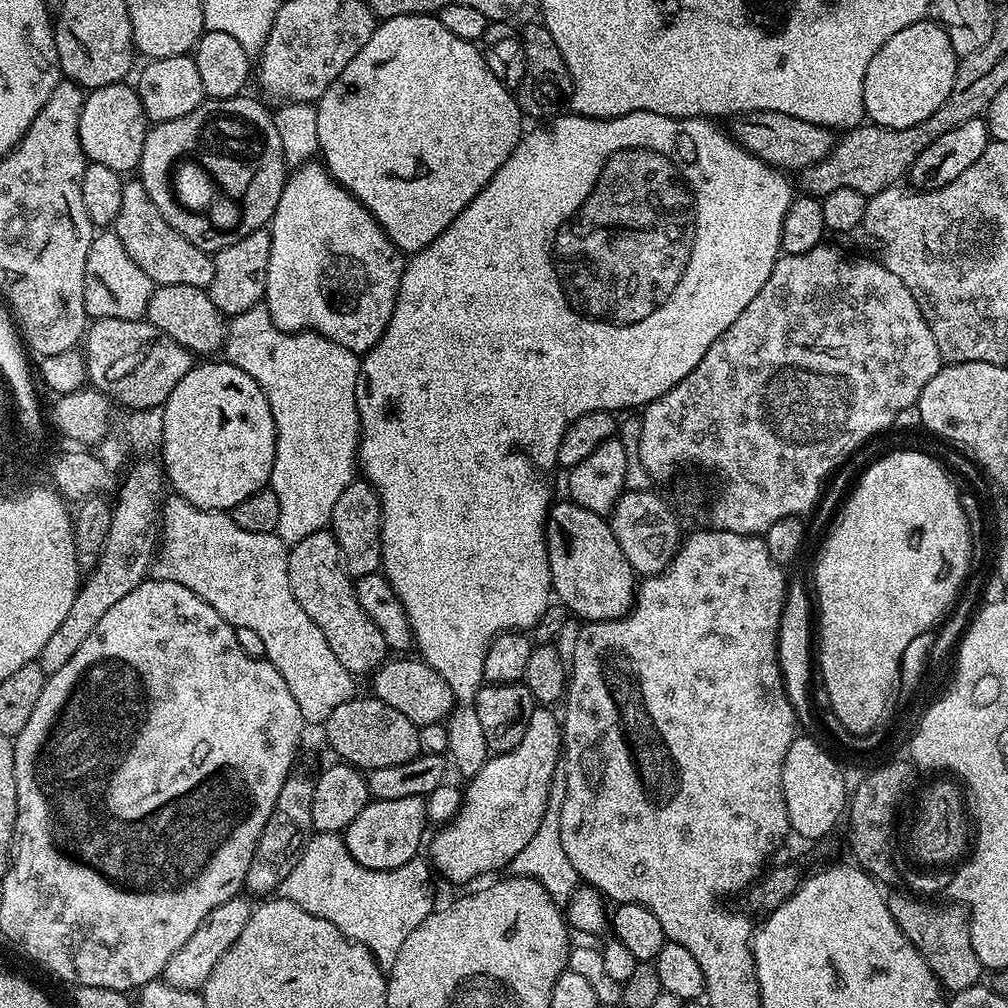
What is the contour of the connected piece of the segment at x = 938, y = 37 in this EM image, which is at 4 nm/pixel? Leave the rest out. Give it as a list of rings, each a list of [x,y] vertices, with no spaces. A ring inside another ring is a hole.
[[[931,19],[920,20],[914,26],[906,26],[906,30],[898,30],[894,38],[883,44],[882,50],[870,58],[870,66],[866,70],[864,83],[864,115],[873,124],[881,128],[905,128],[920,124],[922,118],[930,118],[942,102],[950,94],[956,77],[958,57],[954,46],[950,46],[950,38],[946,30]]]

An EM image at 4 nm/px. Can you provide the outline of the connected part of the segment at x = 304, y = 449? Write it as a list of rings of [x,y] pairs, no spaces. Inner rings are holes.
[[[264,306],[251,308],[242,314],[231,317],[227,321],[227,325],[228,335],[224,338],[224,347],[222,349],[224,354],[228,354],[226,356],[227,363],[238,366],[238,370],[246,370],[246,374],[250,374],[250,378],[254,378],[254,382],[258,382],[258,386],[262,386],[262,390],[270,402],[270,410],[274,414],[276,457],[272,467],[270,487],[274,494],[278,494],[278,506],[282,509],[278,514],[278,526],[276,527],[275,535],[279,536],[285,545],[291,546],[302,542],[302,538],[310,538],[310,534],[325,531],[331,525],[334,502],[338,502],[342,490],[346,490],[346,486],[350,486],[357,475],[358,453],[360,450],[360,415],[358,414],[358,402],[356,401],[356,387],[360,377],[361,357],[355,352],[346,350],[346,346],[338,346],[338,342],[330,342],[330,338],[320,336],[316,332],[283,332],[281,328],[276,328],[272,324],[272,318],[267,307]]]

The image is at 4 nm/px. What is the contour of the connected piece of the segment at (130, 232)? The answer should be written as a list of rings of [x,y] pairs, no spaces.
[[[132,178],[125,183],[122,190],[122,210],[118,210],[114,231],[116,237],[122,242],[122,246],[126,246],[126,254],[130,254],[130,258],[134,258],[134,262],[138,262],[138,266],[142,266],[142,270],[146,270],[153,285],[178,286],[181,284],[182,286],[198,286],[205,290],[212,285],[214,278],[212,256],[198,246],[194,246],[182,234],[178,234],[178,230],[174,230],[174,226],[170,226],[170,222],[166,222],[166,218],[162,218],[158,206],[154,206],[154,202],[150,202],[150,194],[146,194],[146,186],[142,186],[139,179]]]

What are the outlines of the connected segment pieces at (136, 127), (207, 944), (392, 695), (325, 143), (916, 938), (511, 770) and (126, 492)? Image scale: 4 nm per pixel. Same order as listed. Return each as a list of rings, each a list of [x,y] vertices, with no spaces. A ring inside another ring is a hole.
[[[121,82],[93,88],[85,95],[78,134],[85,157],[91,163],[110,166],[110,170],[121,174],[135,173],[140,166],[142,146],[146,142],[149,127],[150,121],[131,83]]]
[[[241,894],[222,902],[222,906],[217,906],[215,910],[210,910],[202,926],[198,926],[198,930],[194,930],[194,934],[190,934],[189,940],[182,945],[182,950],[178,950],[178,954],[174,954],[170,962],[166,962],[163,979],[182,990],[194,992],[203,989],[210,978],[210,970],[218,966],[218,958],[222,958],[222,954],[226,954],[226,950],[234,946],[238,934],[246,930],[246,922],[250,922],[253,907],[253,901],[247,895]]]
[[[389,658],[371,673],[371,695],[386,702],[386,706],[394,706],[398,714],[406,714],[406,718],[418,726],[447,721],[453,705],[451,685],[442,678],[442,674],[438,674],[438,670],[424,663],[423,659],[404,659],[408,658]]]
[[[417,14],[415,16],[389,16],[383,22],[377,23],[374,34],[354,58],[334,78],[334,82],[322,94],[318,103],[315,105],[318,118],[318,148],[319,155],[322,157],[322,163],[327,168],[332,178],[338,181],[343,188],[348,191],[370,214],[380,223],[382,230],[394,242],[394,246],[405,254],[415,254],[421,252],[438,234],[458,218],[458,214],[467,206],[476,195],[494,178],[494,174],[510,158],[510,154],[518,146],[522,138],[522,113],[516,105],[516,97],[498,78],[494,78],[490,66],[486,66],[484,53],[473,41],[458,38],[458,34],[450,34],[446,26],[432,14]]]
[[[900,890],[891,894],[893,896],[889,895],[887,901],[894,922],[898,922],[902,934],[906,934],[906,938],[910,938],[922,958],[926,958],[930,970],[940,979],[940,987],[953,994],[979,985],[982,980],[982,965],[978,962],[978,954],[974,954],[974,946],[970,942],[969,913],[956,902],[927,904],[927,899],[917,898]]]
[[[533,718],[528,724],[529,737],[526,743],[519,744],[513,752],[501,752],[489,758],[478,774],[469,779],[468,788],[464,790],[464,802],[455,819],[441,827],[440,833],[432,840],[431,863],[435,871],[440,872],[448,880],[456,884],[464,884],[467,880],[476,880],[487,872],[496,872],[499,868],[507,869],[512,863],[514,854],[530,842],[537,833],[545,816],[549,800],[550,782],[558,771],[559,762],[562,760],[562,732],[544,732],[542,719]]]
[[[155,459],[140,460],[128,472],[124,485],[114,496],[110,534],[102,546],[102,554],[92,571],[83,577],[81,586],[76,592],[74,606],[62,618],[58,630],[42,646],[38,657],[40,669],[46,674],[62,670],[70,658],[74,658],[78,646],[86,642],[86,634],[98,626],[104,615],[122,598],[133,595],[136,589],[149,579],[158,551],[158,541],[162,536],[162,505],[166,499],[166,477],[161,465]],[[156,463],[156,464],[155,464]]]

